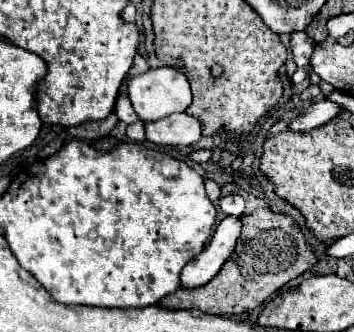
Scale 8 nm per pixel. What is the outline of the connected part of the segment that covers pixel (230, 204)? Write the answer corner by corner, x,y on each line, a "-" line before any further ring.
228,195
228,197
222,197
220,199
220,209
224,215
234,215
234,217
240,217
244,213
244,199
240,195

